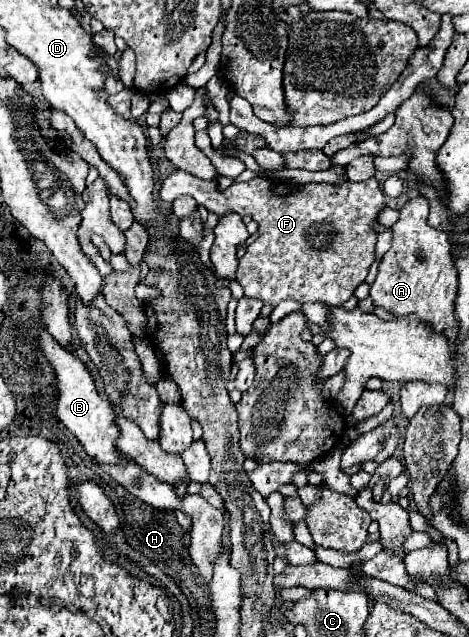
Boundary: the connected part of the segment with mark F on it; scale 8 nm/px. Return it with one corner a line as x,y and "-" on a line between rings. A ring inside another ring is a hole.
175,170
161,186
159,200
173,202
177,196
189,194
197,200
199,206
205,206
207,212
217,216
225,216
231,212
249,214
257,224
257,240
247,246
243,258
239,258
237,282
243,286
247,298
259,298
265,304
277,306
283,300
297,300
305,302
323,302
327,306
341,306
349,300
355,288
365,280
369,266
373,264
373,250
377,242
377,216
387,206
385,194
379,188
375,178
363,182
343,182
343,184
285,184
277,178
269,176
255,176
247,182
233,182
225,192
219,190
217,182
207,182
201,178
191,176
189,172

